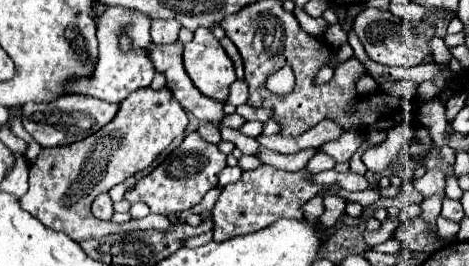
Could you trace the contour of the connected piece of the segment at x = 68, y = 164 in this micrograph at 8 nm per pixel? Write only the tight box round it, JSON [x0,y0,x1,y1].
[20,87,188,243]

